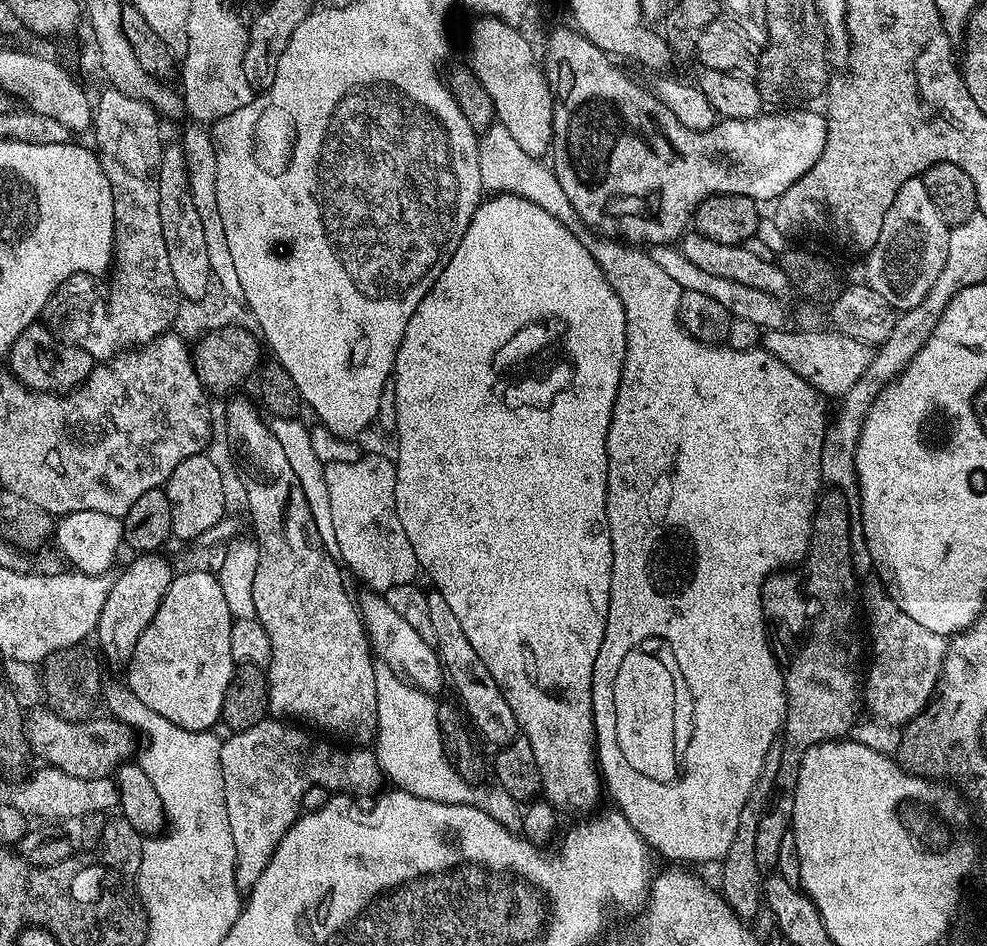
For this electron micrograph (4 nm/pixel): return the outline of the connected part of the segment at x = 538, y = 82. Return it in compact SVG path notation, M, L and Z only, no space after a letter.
M481 15L468 34L469 68L491 96L495 119L506 127L517 145L531 157L541 159L551 149L553 138L552 89L538 54L519 27L495 16Z

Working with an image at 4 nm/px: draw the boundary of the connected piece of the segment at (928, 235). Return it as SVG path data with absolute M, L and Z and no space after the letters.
M923 179L908 180L894 194L894 202L890 202L890 210L882 218L882 234L878 234L878 242L867 253L866 283L882 294L892 308L903 310L918 306L930 294L934 282L938 282L942 266L946 266L949 231L950 225L938 214L938 206L930 202Z

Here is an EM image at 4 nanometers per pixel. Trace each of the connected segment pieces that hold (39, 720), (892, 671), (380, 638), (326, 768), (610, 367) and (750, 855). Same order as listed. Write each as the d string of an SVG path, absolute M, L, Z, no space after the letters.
M47 706L36 708L27 713L24 731L28 738L28 747L41 756L45 765L74 774L74 778L111 777L121 764L131 761L138 744L132 741L134 732L120 720L89 718L83 723L64 721Z
M868 578L862 584L862 612L868 615L866 624L866 640L870 645L872 661L866 664L866 679L862 684L862 700L873 712L877 721L893 726L903 726L916 715L924 711L933 699L940 683L940 671L944 669L944 655L948 652L948 640L934 634L934 630L926 630L926 626L918 626L910 614L906 614L897 606L888 595L879 579Z
M364 590L360 600L358 596L358 611L364 622L364 631L368 633L368 643L381 663L390 666L396 676L423 692L440 694L444 684L446 688L446 673L435 647L429 640L422 638L414 626L409 626L399 614L394 614L394 606L387 604L381 593Z
M265 718L259 720L254 726L250 726L246 730L232 732L229 735L229 740L228 738L225 739L221 746L222 782L225 784L226 814L230 818L230 834L234 834L234 850L236 851L236 884L242 890L250 890L258 882L258 878L262 874L262 870L266 870L266 866L270 862L270 858L274 854L278 842L282 842L286 830L290 830L292 823L301 816L303 796L308 792L316 789L327 790L332 794L361 794L360 792L372 792L371 794L376 794L381 791L382 785L380 783L385 783L386 777L384 771L380 768L380 763L376 761L376 753L371 747L340 746L344 748L331 748L328 744L315 744L300 728L303 727L297 726L292 722L285 722L280 718Z
M492 194L481 199L472 216L458 250L450 258L446 270L434 286L418 302L418 310L402 334L396 364L390 382L397 399L396 440L396 509L398 522L414 546L420 572L432 579L431 587L446 598L450 611L458 617L466 638L486 670L490 670L502 698L514 710L521 733L530 742L540 771L543 799L556 810L573 808L587 813L602 796L602 777L596 759L596 727L592 709L592 675L610 610L610 578L612 577L612 543L606 518L608 489L608 427L612 421L614 402L622 378L626 354L624 312L616 304L616 296L604 284L604 271L596 259L578 242L578 238L554 214L534 206L521 196Z
M778 738L766 750L766 762L762 766L762 774L750 790L750 798L746 798L746 806L742 806L742 814L738 818L738 831L734 834L734 842L730 842L730 850L726 850L724 859L719 865L720 884L718 891L724 901L731 906L734 914L745 922L752 922L756 911L762 908L762 866L758 862L754 837L758 834L758 822L762 822L762 814L768 809L768 801L776 790L778 766L782 766L782 739Z

